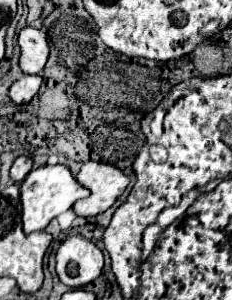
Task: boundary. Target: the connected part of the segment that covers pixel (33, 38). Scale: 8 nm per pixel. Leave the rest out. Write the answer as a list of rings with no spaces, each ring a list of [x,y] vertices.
[[[26,26],[18,32],[18,44],[20,44],[20,68],[24,74],[40,74],[46,66],[46,60],[48,60],[48,36],[44,34],[44,30],[40,28],[32,28],[32,26]]]

